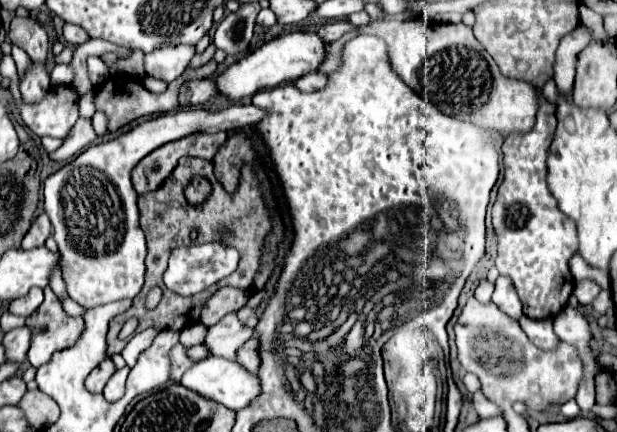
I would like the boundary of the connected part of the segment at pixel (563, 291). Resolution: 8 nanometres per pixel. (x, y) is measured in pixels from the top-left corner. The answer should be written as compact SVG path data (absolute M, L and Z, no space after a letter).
M542 98L534 128L526 134L510 134L504 140L504 180L492 206L492 224L498 238L496 268L502 276L512 278L524 304L524 314L538 320L554 318L566 306L574 290L568 260L578 250L574 222L558 210L546 182L546 160L556 126L556 108Z

